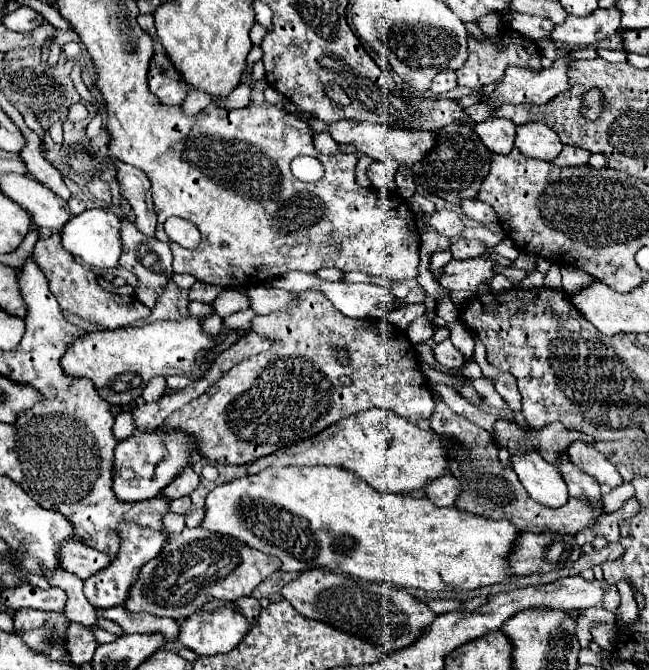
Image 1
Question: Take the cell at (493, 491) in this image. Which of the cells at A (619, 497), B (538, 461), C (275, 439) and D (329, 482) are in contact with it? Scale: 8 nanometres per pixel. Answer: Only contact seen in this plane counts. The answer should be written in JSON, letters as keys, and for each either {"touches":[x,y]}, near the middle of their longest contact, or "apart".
{"A":{"touches":[603,506]},"B":{"touches":[532,497]},"C":{"touches":[432,410]},"D":{"touches":[487,517]}}

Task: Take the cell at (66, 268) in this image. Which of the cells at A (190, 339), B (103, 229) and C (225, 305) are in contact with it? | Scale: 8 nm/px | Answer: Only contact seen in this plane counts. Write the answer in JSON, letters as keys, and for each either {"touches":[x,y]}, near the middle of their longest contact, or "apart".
{"A":{"touches":[122,327]},"B":{"touches":[64,246]},"C":"apart"}

